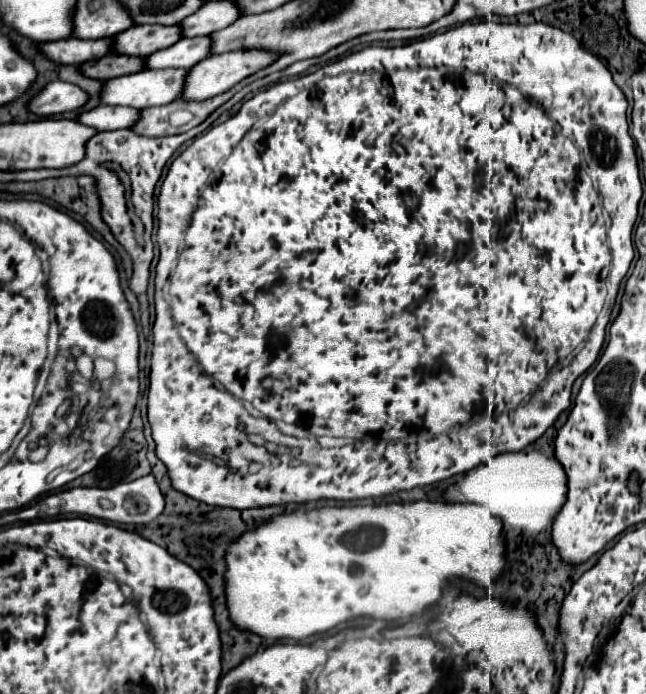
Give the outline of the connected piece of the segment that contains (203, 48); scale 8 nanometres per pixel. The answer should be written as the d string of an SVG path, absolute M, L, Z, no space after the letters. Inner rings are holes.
M181 38L169 48L157 50L145 58L147 70L163 70L163 68L193 68L197 62L207 58L209 54L209 38Z

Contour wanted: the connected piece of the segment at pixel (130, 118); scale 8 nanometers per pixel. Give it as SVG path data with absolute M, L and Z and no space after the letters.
M97 106L89 112L83 112L77 122L87 124L95 130L119 130L119 128L131 128L139 118L139 110L125 108L125 106Z

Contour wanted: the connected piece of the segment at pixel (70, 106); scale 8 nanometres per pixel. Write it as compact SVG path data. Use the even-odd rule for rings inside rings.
M49 82L39 94L31 98L31 112L37 116L53 116L69 110L77 110L87 102L81 88L73 88L73 84L65 82Z

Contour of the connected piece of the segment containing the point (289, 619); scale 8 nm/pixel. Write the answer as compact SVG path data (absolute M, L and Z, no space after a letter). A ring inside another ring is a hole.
M413 502L413 504L383 504L383 506L341 506L341 508L313 508L309 512L295 510L287 516L277 516L263 526L259 526L255 532L247 532L237 540L237 546L229 546L227 550L227 580L225 580L225 592L227 592L227 604L233 622L241 630L251 630L263 638L291 638L291 640L303 640L307 636L327 632L335 628L341 622L353 620L357 616L371 616L377 620L401 620L417 614L429 604L439 602L443 584L449 576L457 578L469 578L473 582L479 582L487 588L497 580L497 576L505 568L503 560L503 538L501 538L501 522L489 514L487 508L481 508L479 504L437 504L437 502Z

